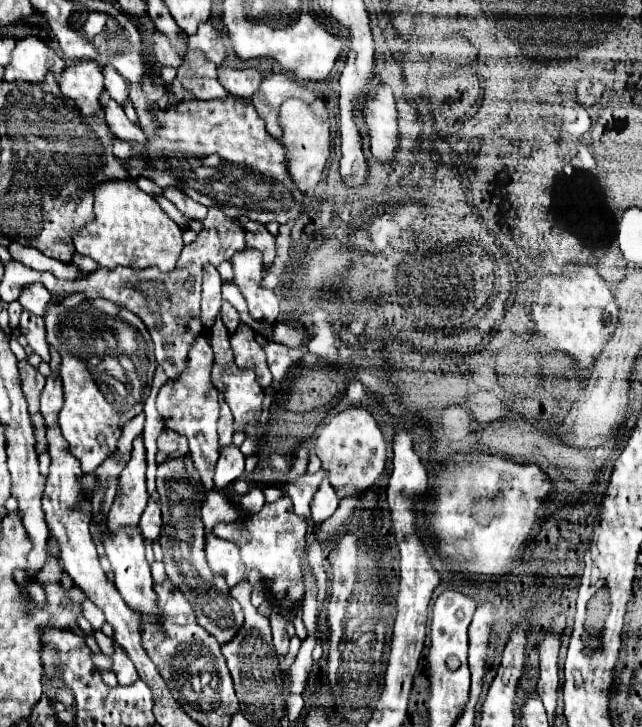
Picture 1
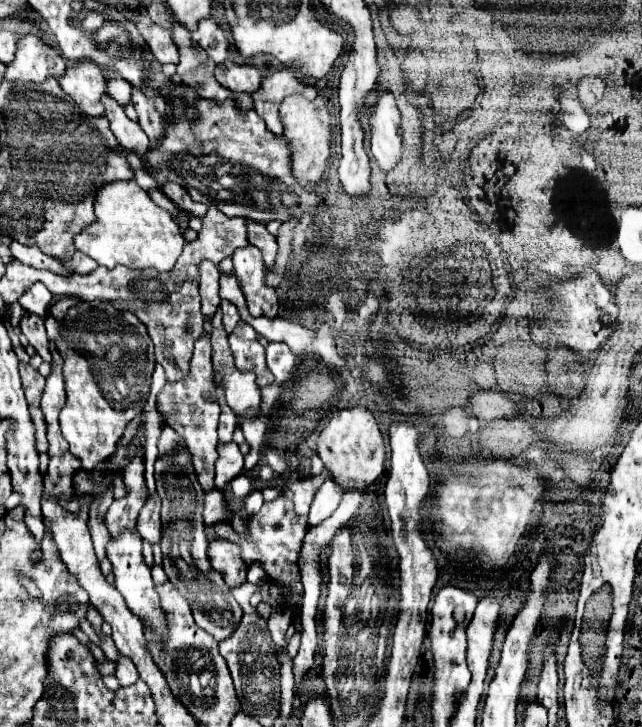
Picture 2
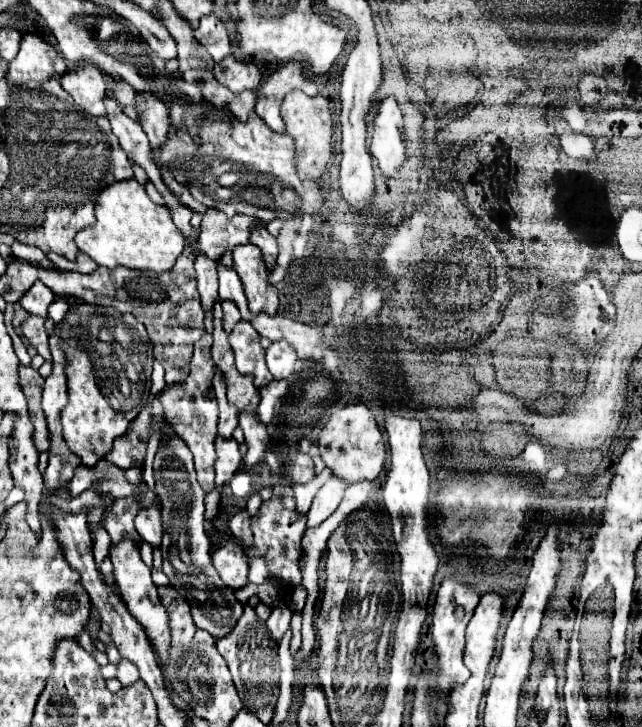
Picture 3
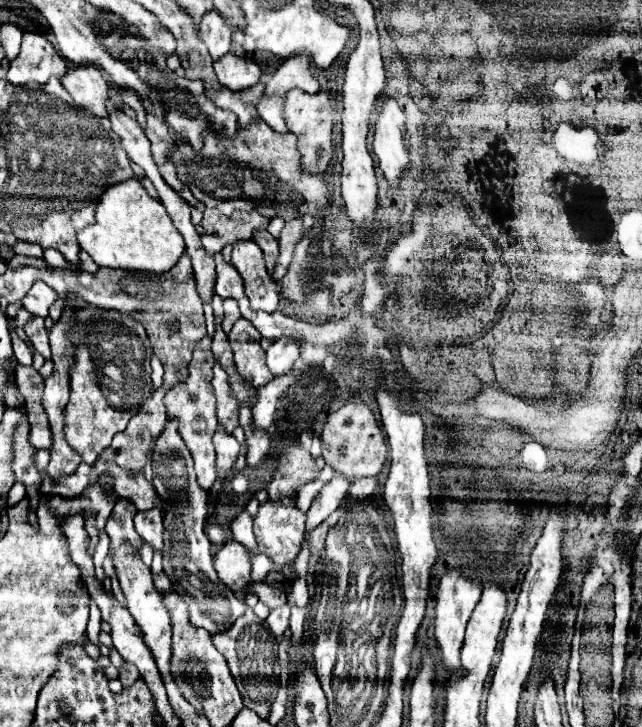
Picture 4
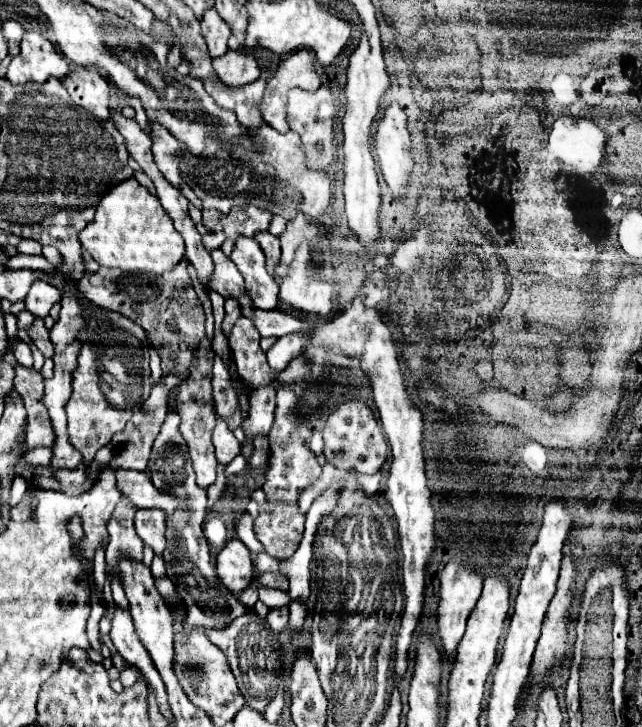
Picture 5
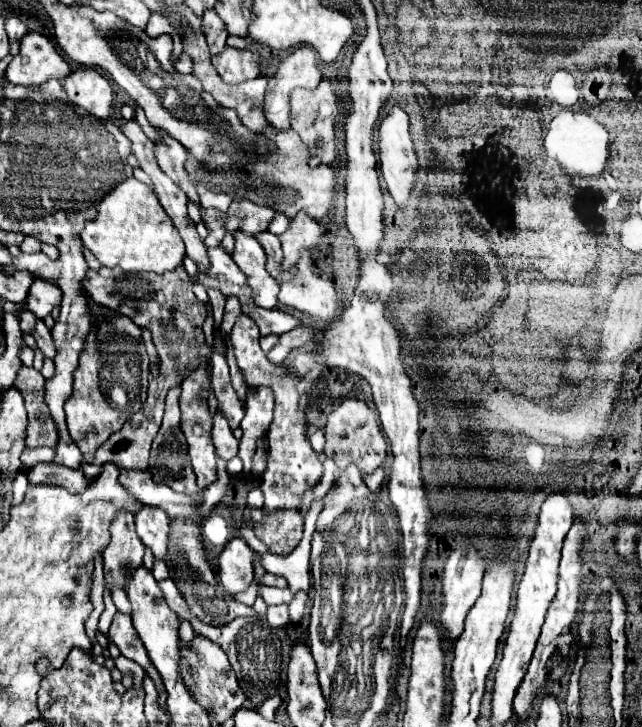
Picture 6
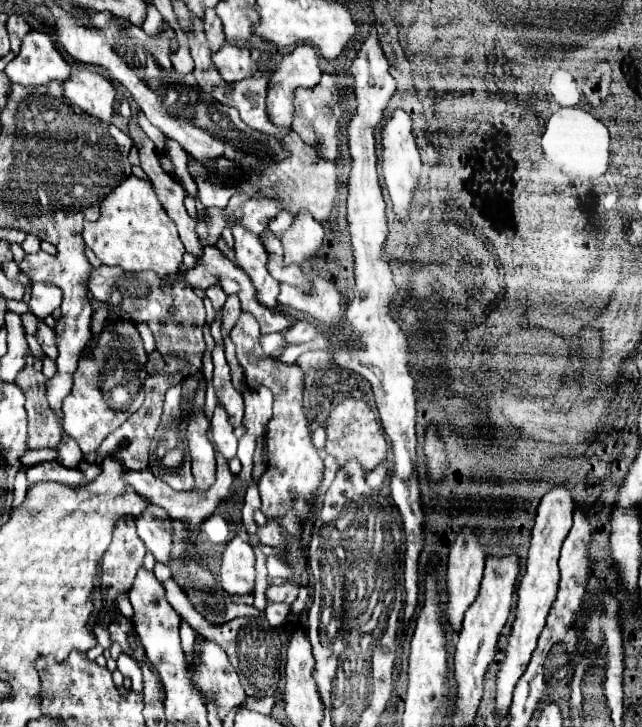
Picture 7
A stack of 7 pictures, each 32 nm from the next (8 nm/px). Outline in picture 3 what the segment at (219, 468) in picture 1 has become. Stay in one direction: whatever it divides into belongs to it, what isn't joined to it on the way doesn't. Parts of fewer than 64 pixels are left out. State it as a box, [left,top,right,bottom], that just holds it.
[216,436,242,484]

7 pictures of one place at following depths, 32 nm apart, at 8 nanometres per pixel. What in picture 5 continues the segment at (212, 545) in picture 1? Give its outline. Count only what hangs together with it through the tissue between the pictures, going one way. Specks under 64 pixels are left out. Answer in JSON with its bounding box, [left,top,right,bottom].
[216,540,254,594]

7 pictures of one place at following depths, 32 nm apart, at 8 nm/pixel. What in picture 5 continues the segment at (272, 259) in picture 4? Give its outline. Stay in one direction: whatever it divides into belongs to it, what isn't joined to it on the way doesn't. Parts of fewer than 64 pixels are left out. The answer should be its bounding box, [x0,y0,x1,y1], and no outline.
[254,231,281,276]

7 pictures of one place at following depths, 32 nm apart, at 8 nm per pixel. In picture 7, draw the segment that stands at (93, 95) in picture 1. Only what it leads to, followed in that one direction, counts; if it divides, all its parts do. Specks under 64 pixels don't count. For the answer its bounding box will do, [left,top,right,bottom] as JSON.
[64,72,116,122]

